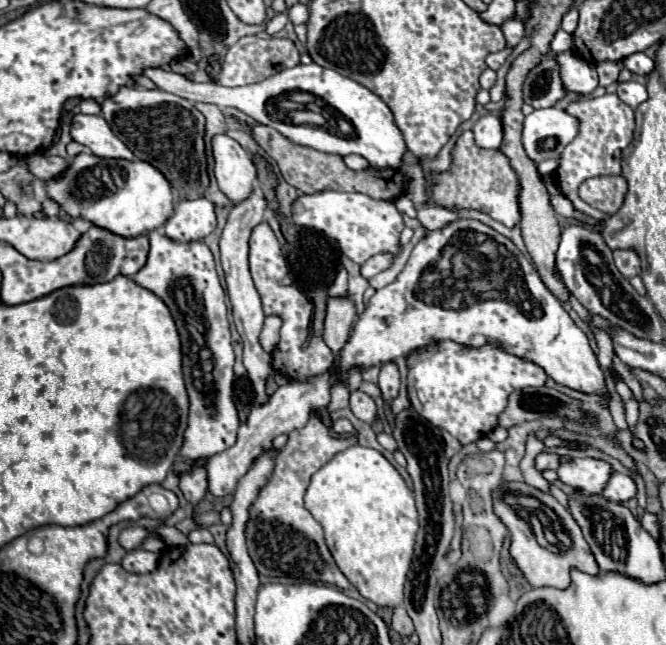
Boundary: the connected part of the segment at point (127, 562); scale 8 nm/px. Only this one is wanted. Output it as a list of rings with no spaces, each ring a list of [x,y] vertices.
[[[134,549],[120,561],[120,565],[128,573],[150,573],[158,565],[158,555],[144,551],[144,549]]]

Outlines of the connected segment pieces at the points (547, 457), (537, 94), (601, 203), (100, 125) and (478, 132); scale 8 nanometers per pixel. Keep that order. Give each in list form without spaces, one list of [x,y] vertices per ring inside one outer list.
[[[540,453],[536,459],[534,459],[534,465],[536,469],[542,473],[546,469],[558,469],[560,465],[560,457],[558,455],[552,455],[552,453]]]
[[[554,55],[542,57],[540,63],[528,71],[522,93],[524,103],[532,105],[534,109],[554,107],[568,95],[568,89],[564,89],[564,83],[560,81],[560,69],[556,69]]]
[[[624,175],[590,178],[581,184],[578,193],[588,204],[611,215],[623,204],[628,181],[624,181]]]
[[[78,113],[72,121],[70,133],[72,133],[74,141],[86,145],[98,157],[134,161],[132,151],[112,133],[112,129],[104,121],[104,117]]]
[[[488,113],[484,117],[480,117],[474,125],[474,137],[476,137],[476,143],[480,147],[486,147],[486,149],[498,149],[502,145],[502,135],[504,135],[504,129],[500,129],[500,117]]]

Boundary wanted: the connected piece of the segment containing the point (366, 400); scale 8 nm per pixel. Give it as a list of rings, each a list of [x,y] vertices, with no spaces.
[[[352,391],[352,395],[350,395],[350,409],[360,421],[364,421],[368,425],[372,425],[376,421],[376,415],[378,415],[376,403],[374,403],[374,399],[370,395],[366,395],[362,391]]]

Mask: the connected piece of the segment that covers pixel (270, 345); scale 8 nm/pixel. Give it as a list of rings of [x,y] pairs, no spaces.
[[[270,315],[265,318],[259,342],[267,353],[271,353],[276,347],[280,327],[282,327],[282,317],[280,315]]]

